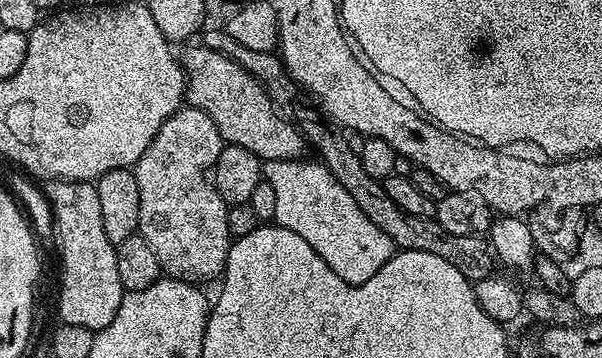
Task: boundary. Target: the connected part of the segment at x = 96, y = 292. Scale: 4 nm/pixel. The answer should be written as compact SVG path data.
M52 181L45 186L45 197L53 213L53 232L62 252L62 290L58 293L61 324L88 327L95 331L108 327L120 308L124 290L117 267L116 247L104 235L104 219L100 216L100 195L97 184L89 181Z

